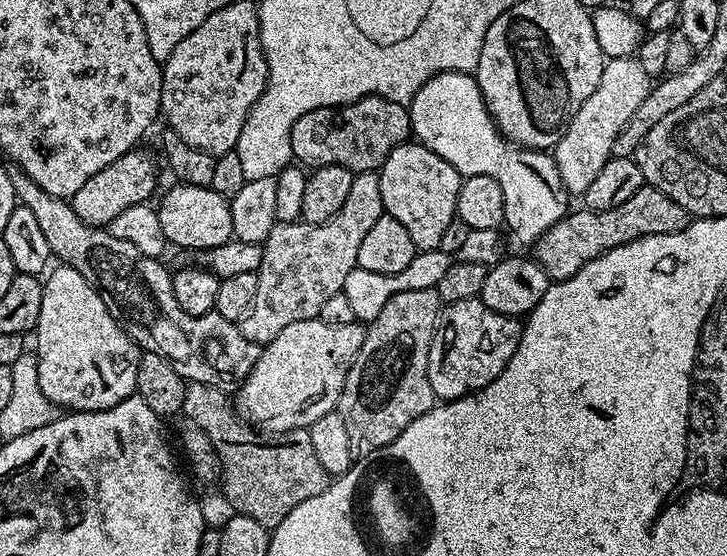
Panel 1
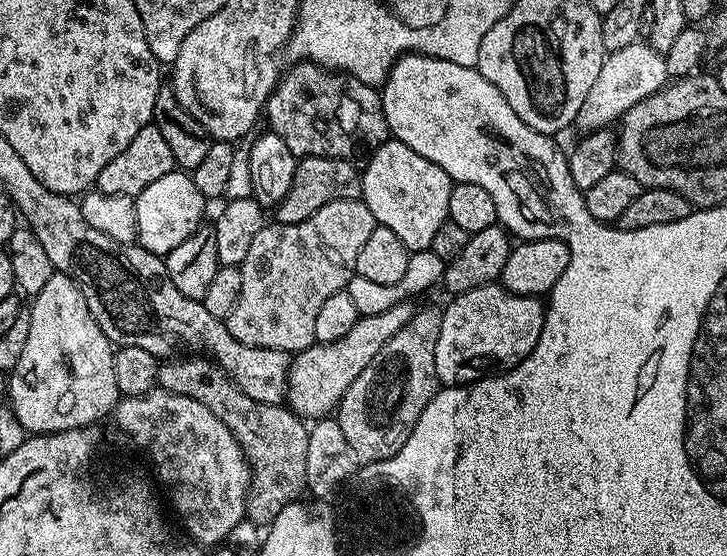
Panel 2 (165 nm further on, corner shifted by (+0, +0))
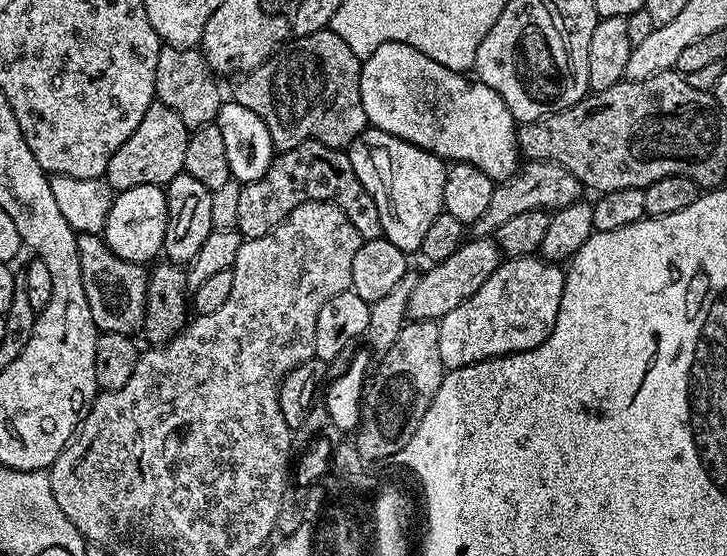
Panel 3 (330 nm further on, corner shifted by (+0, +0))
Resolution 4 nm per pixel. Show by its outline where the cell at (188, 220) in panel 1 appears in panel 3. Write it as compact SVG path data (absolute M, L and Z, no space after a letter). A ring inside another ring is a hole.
M161 185L134 186L113 199L102 239L116 256L135 264L147 265L148 260L163 253L169 219L170 197Z

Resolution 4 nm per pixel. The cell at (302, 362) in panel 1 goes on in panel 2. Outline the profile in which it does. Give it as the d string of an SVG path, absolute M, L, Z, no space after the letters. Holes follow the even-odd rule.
M411 299L398 302L390 306L390 310L382 310L382 314L370 314L361 316L354 330L346 334L346 338L340 338L336 344L311 344L304 352L295 353L290 373L289 399L290 407L301 418L324 418L328 412L339 405L340 400L346 394L346 390L374 362L374 354L410 322L418 308Z

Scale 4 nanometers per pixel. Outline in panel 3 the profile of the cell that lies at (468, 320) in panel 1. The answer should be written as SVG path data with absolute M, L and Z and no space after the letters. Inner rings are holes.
M508 258L500 264L494 274L490 274L490 278L486 278L486 282L482 282L482 286L478 286L478 290L474 290L474 294L470 294L470 298L466 298L466 302L462 302L458 306L454 306L454 310L450 310L450 314L446 314L440 319L440 333L438 334L438 350L442 354L442 362L445 369L465 368L471 364L477 364L483 360L492 360L495 356L513 356L516 352L529 352L532 348L546 339L554 330L554 322L558 318L558 306L562 302L562 290L564 289L565 273L560 272L555 263L545 262L540 258Z

